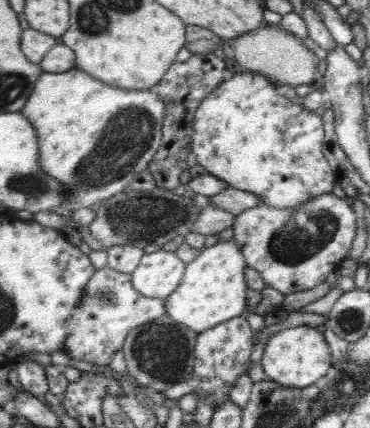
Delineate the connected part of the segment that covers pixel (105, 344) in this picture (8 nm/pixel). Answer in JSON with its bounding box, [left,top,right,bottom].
[64,264,166,365]

